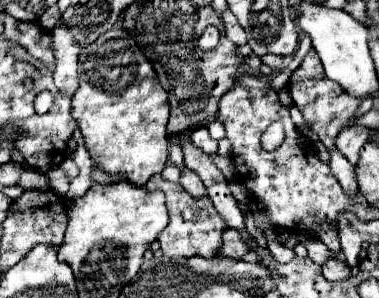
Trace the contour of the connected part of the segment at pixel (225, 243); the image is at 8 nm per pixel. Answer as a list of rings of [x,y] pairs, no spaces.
[[[226,230],[222,234],[222,246],[218,248],[218,256],[226,256],[226,258],[242,258],[248,252],[248,248],[244,248],[244,240],[240,240],[238,232]]]

